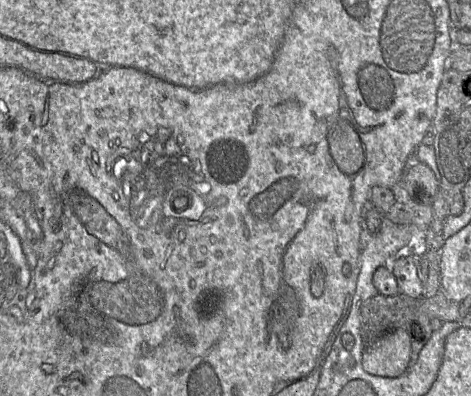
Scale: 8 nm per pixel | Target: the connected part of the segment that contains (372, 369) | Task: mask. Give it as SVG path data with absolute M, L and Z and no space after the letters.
M399 328L366 345L362 367L374 376L399 377L406 372L410 356L409 333Z

